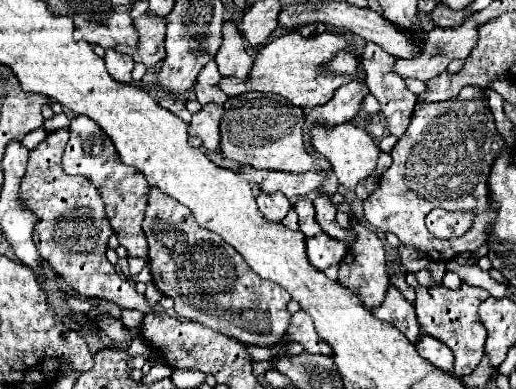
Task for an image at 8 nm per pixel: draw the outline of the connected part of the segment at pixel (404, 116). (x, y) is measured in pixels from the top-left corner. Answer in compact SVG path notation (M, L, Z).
M365 41L363 53L361 53L361 65L363 65L363 71L365 71L365 75L367 75L367 79L365 79L365 81L367 81L367 87L369 87L371 95L373 95L373 97L379 101L379 105L381 105L381 113L383 113L383 117L385 117L385 123L387 123L389 133L395 135L397 139L401 139L401 135L405 135L407 125L409 125L409 121L411 121L413 109L415 109L415 105L417 105L417 97L415 97L411 91L407 91L405 81L391 71L393 63L395 63L395 57L389 55L383 47L377 47L377 43L367 43L367 41Z

